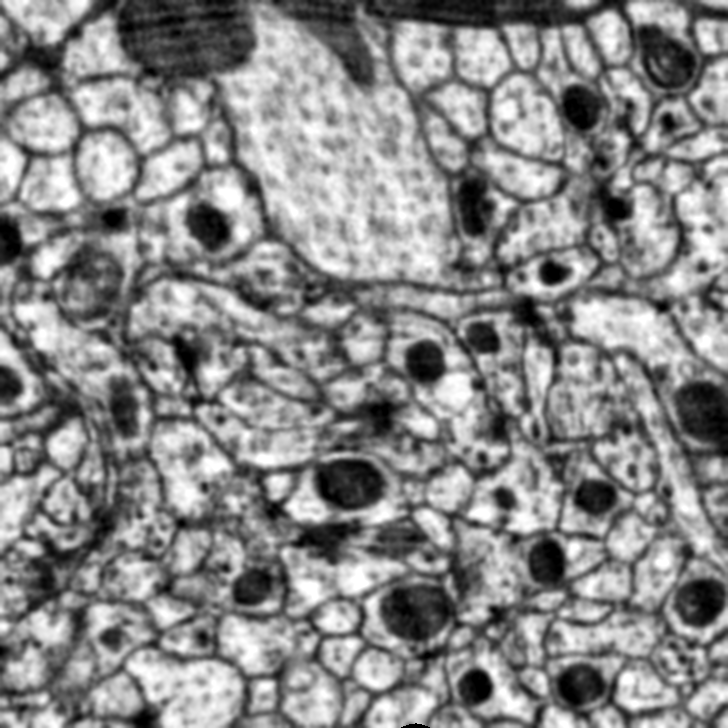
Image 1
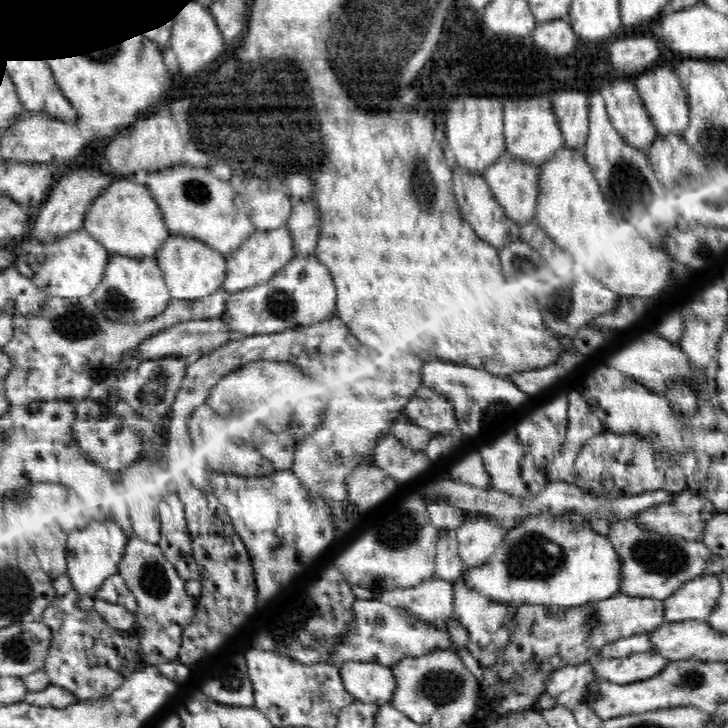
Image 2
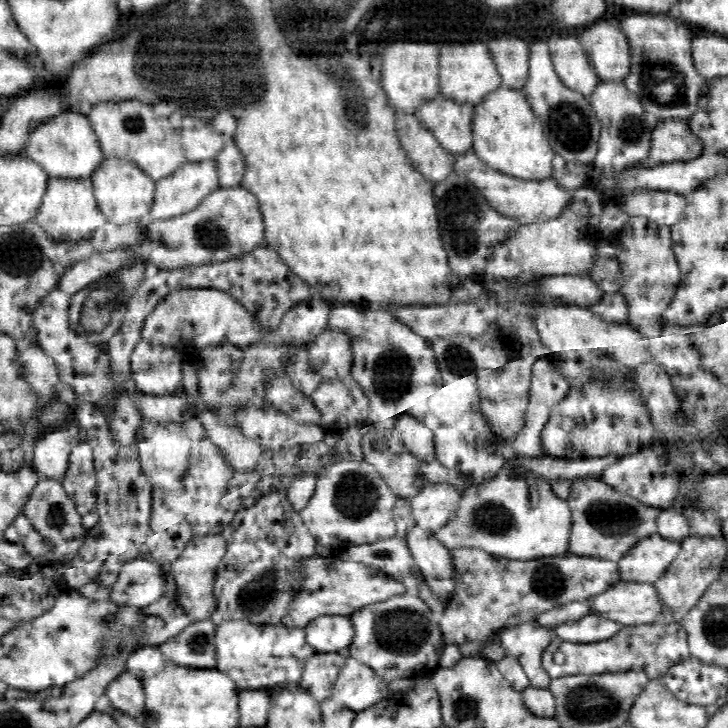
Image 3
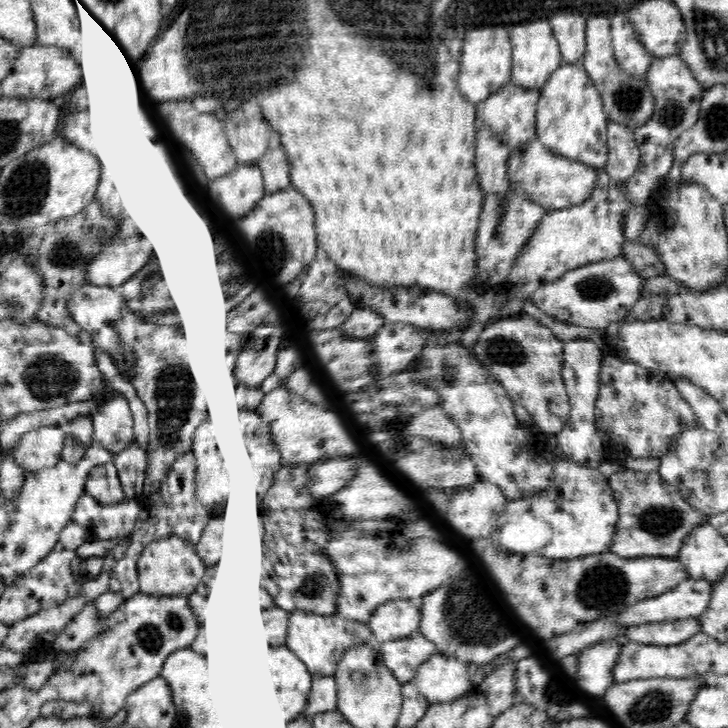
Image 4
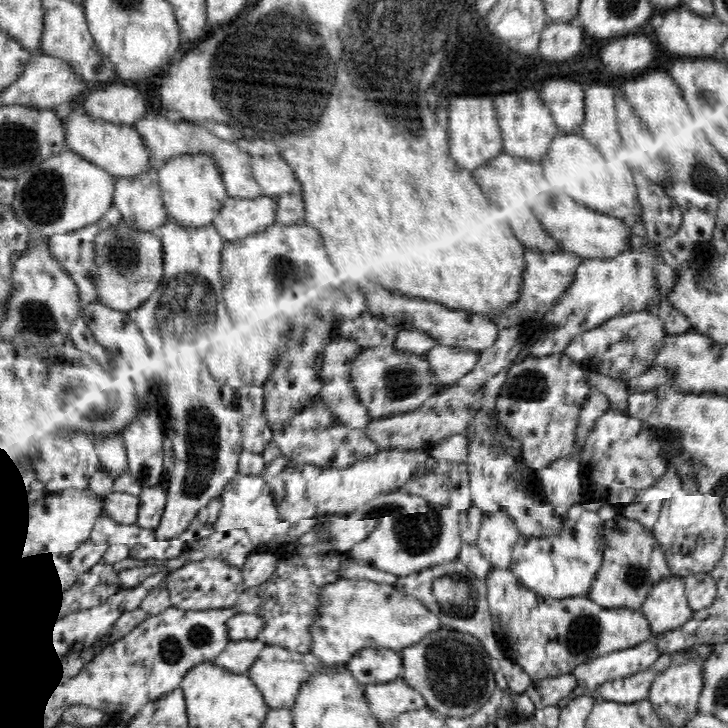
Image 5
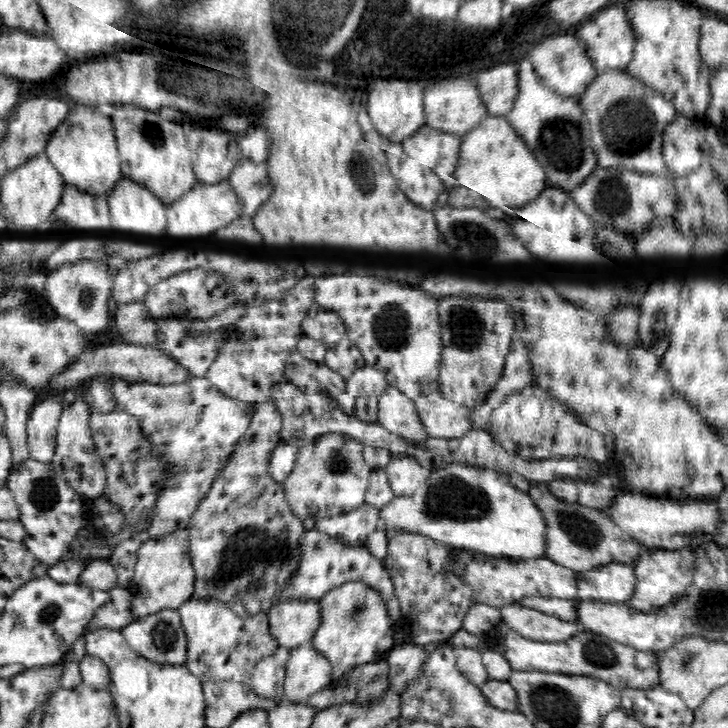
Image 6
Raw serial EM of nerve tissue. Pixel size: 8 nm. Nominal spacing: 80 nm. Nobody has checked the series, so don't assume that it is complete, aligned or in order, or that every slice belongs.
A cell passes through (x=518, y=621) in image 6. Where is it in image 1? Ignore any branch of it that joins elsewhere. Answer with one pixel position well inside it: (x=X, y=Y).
(x=573, y=610)

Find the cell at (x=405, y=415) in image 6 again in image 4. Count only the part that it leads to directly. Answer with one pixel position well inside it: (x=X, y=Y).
(x=434, y=423)

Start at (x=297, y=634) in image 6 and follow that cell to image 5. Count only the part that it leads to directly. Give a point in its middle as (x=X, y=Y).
(x=376, y=665)

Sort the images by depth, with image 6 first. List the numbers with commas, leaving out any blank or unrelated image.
6, 2, 3, 1, 4, 5

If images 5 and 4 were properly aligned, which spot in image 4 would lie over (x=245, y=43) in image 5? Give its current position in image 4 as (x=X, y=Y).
(x=213, y=6)

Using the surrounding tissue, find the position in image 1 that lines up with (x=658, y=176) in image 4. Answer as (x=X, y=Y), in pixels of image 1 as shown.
(x=610, y=174)

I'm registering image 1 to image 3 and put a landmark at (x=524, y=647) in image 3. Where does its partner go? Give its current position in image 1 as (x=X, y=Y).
(x=526, y=624)

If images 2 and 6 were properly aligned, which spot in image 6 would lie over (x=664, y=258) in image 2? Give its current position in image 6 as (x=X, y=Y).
(x=568, y=214)

